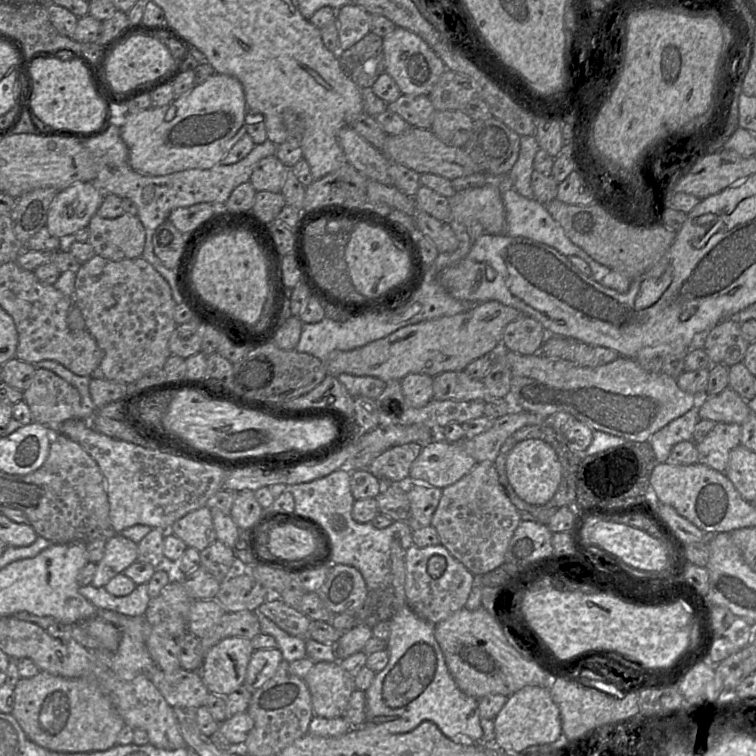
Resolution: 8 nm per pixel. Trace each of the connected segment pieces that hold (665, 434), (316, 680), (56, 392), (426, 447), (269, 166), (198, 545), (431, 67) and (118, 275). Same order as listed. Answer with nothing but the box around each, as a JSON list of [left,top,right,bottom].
[[647,395,704,463],[304,661,355,717],[23,369,81,427],[408,438,476,489],[249,156,287,192],[168,505,217,552],[383,27,446,95],[73,255,177,384]]

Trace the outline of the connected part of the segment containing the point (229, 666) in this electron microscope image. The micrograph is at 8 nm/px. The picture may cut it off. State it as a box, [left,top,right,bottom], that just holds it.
[200,637,254,697]

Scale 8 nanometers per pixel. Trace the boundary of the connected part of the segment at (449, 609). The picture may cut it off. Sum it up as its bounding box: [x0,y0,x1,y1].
[405,545,474,624]

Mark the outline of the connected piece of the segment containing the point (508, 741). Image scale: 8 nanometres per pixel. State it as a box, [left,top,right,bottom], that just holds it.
[494,686,561,753]

